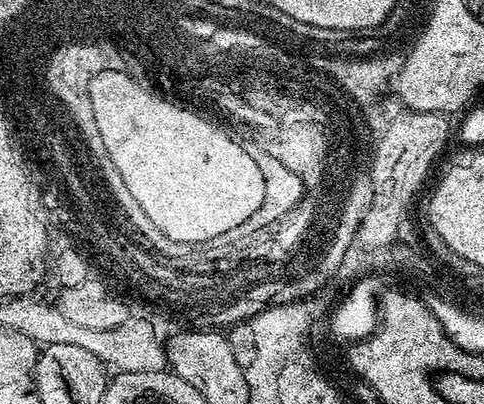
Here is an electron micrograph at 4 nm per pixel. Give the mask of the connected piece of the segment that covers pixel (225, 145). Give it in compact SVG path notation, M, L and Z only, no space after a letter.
M102 74L101 80L93 80L91 95L92 112L99 115L99 130L103 130L109 152L115 154L115 162L119 162L117 171L121 172L134 199L145 208L145 216L149 216L153 224L163 226L171 238L205 240L211 244L223 232L250 222L253 212L261 208L265 196L263 173L253 164L253 156L249 156L238 141L226 138L220 128L203 126L203 122L191 118L191 114L179 114L179 110L155 102L155 98L143 94L139 86L131 86L131 82L119 74Z

